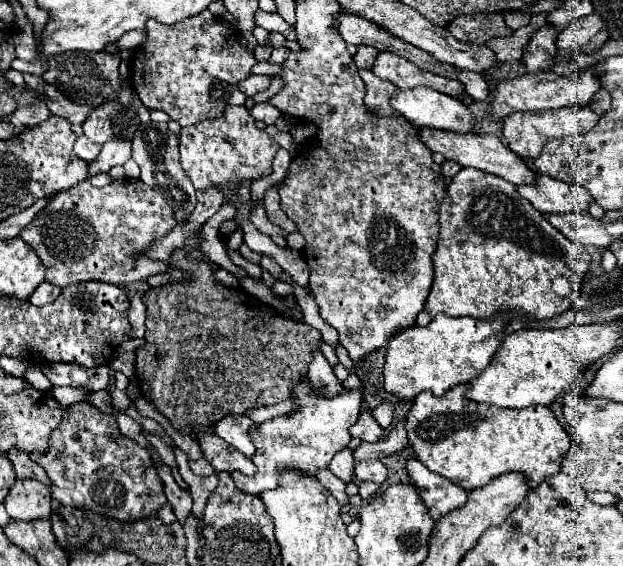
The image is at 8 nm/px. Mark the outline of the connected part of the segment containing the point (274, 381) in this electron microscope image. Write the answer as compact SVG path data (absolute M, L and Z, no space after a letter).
M176 251L174 253L172 265L188 271L192 275L192 279L188 283L166 283L166 285L162 285L158 289L146 291L144 297L142 297L144 305L148 307L148 311L146 311L148 313L148 317L146 317L146 343L136 349L136 383L140 383L138 387L140 387L142 397L146 397L162 415L166 415L174 429L178 429L182 433L188 433L192 437L198 437L200 433L214 433L216 421L220 421L226 413L244 413L244 411L254 409L254 407L274 405L274 403L280 403L280 401L288 399L292 387L300 381L300 377L304 377L306 367L312 361L310 349L312 347L320 347L322 335L316 329L312 329L310 325L306 325L306 323L292 321L292 319L276 313L272 307L268 309L268 305L256 301L252 295L244 293L242 289L230 289L230 287L224 287L224 285L216 283L214 269L208 263L194 263L194 261L190 261L184 251Z

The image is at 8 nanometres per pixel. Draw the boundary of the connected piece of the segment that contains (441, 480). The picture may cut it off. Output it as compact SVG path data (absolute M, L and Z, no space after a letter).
M418 459L406 461L406 471L412 479L412 485L418 489L420 499L430 509L432 519L440 519L444 513L450 513L452 509L466 503L466 491L448 481L446 477L440 477L438 473L432 473L428 467L420 465Z

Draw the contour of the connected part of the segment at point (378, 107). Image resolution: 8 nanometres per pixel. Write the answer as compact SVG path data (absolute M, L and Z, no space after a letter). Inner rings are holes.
M360 69L360 77L366 83L366 97L364 103L366 107L370 107L372 111L376 111L378 117L386 117L386 115L398 115L392 107L390 107L390 97L396 91L396 87L390 81L384 81L380 77L376 77L370 69Z

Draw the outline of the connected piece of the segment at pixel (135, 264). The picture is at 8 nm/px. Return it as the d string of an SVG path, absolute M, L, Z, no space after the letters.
M128 177L106 187L94 187L90 181L82 181L72 189L52 195L32 225L22 229L20 237L42 259L46 281L52 285L66 287L80 281L128 285L168 269L168 265L136 257L136 253L148 249L154 239L164 237L174 225L176 219L172 207L164 197L140 179Z

